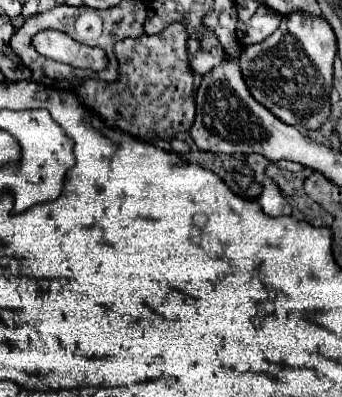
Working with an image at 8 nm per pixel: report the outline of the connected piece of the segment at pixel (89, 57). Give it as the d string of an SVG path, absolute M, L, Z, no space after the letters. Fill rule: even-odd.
M40 31L32 39L32 47L48 59L54 59L72 67L80 67L80 69L100 71L108 63L100 47L82 45L58 31Z

